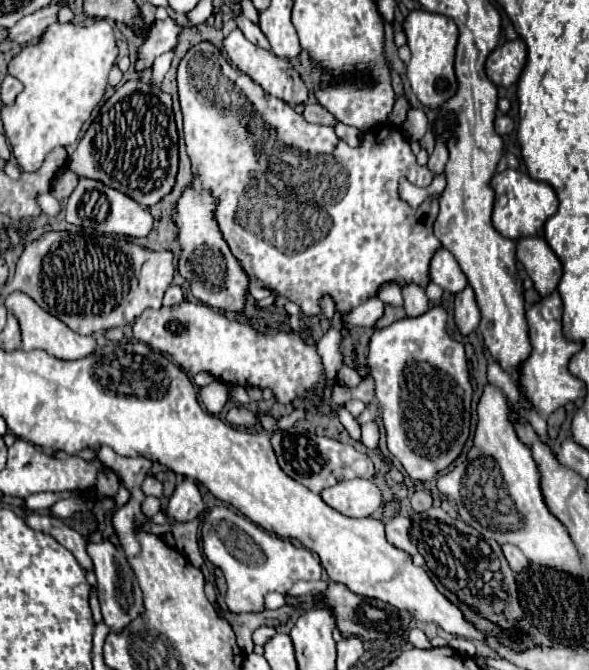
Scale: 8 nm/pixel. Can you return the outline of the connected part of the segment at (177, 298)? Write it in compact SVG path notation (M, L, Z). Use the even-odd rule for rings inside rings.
M172 284L172 286L166 290L166 294L164 294L164 304L166 304L166 306L174 306L174 304L178 304L178 302L182 302L182 300L184 300L182 288L176 286L176 284Z

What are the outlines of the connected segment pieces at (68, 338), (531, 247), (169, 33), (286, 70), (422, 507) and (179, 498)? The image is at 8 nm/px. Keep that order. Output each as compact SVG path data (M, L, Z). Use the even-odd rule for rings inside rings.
M12 292L4 298L4 306L18 318L20 322L20 330L22 330L22 350L30 352L30 350L46 350L48 354L60 358L60 360L78 360L84 358L88 354L94 352L96 342L92 336L80 336L76 332L72 332L64 322L56 320L54 316L50 316L48 312L44 312L28 294L24 292Z
M524 236L516 240L516 258L522 262L524 270L534 282L538 294L550 296L562 276L562 264L552 252L548 242L538 236Z
M166 18L166 20L156 20L146 36L144 36L144 42L138 50L138 60L136 60L136 70L138 72L144 72L148 68L152 68L154 64L154 58L164 54L164 52L170 52L176 48L178 44L178 38L182 34L182 26L172 20L172 18Z
M236 28L232 30L226 38L224 38L224 50L228 60L244 74L248 74L256 84L260 84L264 88L264 92L288 102L288 104L304 104L308 100L308 90L300 78L300 74L292 68L292 64L284 58L278 58L276 54L252 44L250 40L244 38L244 34Z
M416 490L410 498L410 504L416 512L426 512L432 506L432 496L426 490Z
M184 478L172 492L166 512L178 522L188 522L188 520L194 520L202 512L202 508L204 508L204 502L198 486L192 480Z

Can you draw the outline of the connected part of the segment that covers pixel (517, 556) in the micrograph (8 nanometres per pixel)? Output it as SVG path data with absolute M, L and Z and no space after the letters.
M504 544L502 552L504 552L504 556L506 556L506 560L508 560L508 564L510 564L512 570L522 572L528 566L528 558L520 552L520 548L516 548L512 544Z

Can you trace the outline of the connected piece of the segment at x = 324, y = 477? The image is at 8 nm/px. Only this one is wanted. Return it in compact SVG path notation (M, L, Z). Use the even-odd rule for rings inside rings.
M260 412L260 424L262 428L272 432L272 448L276 452L278 464L280 468L292 476L296 482L304 484L306 488L310 488L314 494L320 494L324 488L330 488L334 484L338 484L340 480L352 480L352 478L372 478L374 476L374 464L372 460L358 452L354 446L350 444L342 444L334 438L328 436L318 436L314 432L308 432L300 426L292 426L288 430L278 430L278 420L266 412Z

